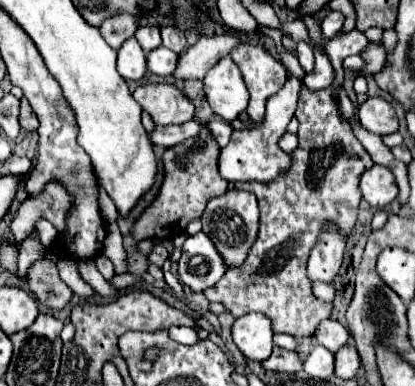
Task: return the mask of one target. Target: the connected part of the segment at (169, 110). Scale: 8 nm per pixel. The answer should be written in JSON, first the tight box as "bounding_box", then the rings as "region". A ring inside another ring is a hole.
{"bounding_box":[134,84,196,124],"region":[[[144,84],[134,90],[134,100],[152,116],[154,124],[182,124],[194,118],[196,106],[174,84]]]}

